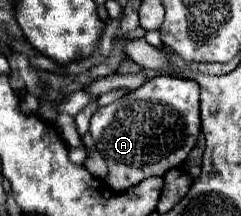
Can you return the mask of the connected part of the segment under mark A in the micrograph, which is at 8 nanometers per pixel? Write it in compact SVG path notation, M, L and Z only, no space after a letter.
M159 75L159 77L153 77L147 83L143 83L139 89L129 91L119 101L115 101L107 107L99 107L91 119L89 131L93 135L97 149L101 151L101 155L105 157L105 161L109 165L109 175L105 181L109 183L111 189L121 193L123 189L135 187L145 177L165 175L169 169L179 167L187 159L193 145L197 143L199 131L201 131L199 125L201 125L201 121L199 121L199 83L193 79L181 79L181 77L173 77L173 75Z

